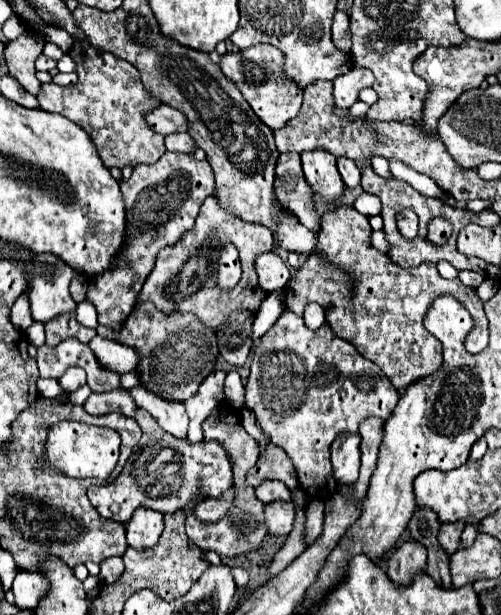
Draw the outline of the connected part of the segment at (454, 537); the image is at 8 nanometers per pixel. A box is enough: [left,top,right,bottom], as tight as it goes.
[439,522,463,554]

